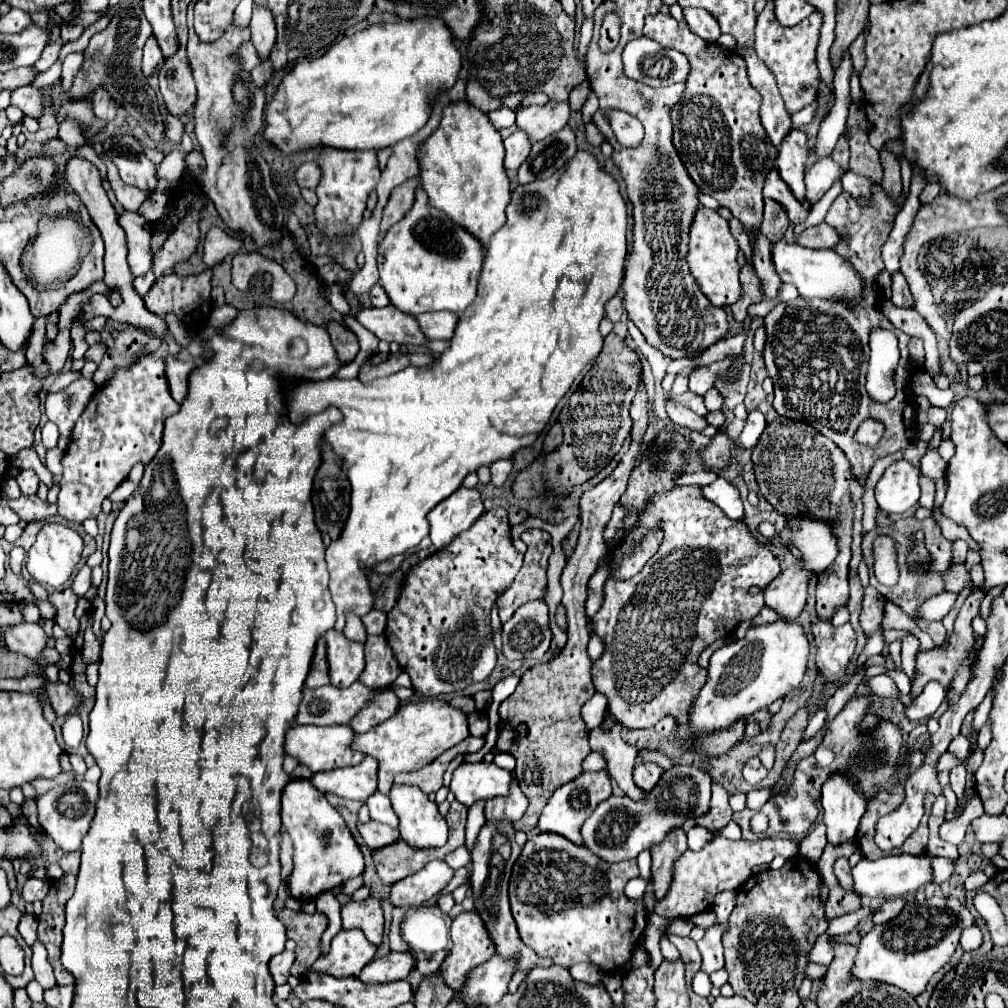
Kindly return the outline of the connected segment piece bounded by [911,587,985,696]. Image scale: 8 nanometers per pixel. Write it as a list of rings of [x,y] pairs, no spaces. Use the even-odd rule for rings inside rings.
[[[973,587],[970,595],[966,598],[964,604],[955,618],[955,626],[953,626],[953,632],[947,640],[947,644],[943,646],[935,646],[931,650],[919,650],[917,652],[917,664],[915,664],[915,674],[911,678],[911,696],[917,696],[921,692],[921,688],[927,684],[927,680],[939,680],[945,688],[949,688],[949,682],[951,678],[955,676],[957,672],[957,666],[965,660],[969,648],[971,648],[971,638],[973,638],[973,632],[971,632],[971,622],[980,611],[980,605],[984,598],[984,594],[978,588]]]

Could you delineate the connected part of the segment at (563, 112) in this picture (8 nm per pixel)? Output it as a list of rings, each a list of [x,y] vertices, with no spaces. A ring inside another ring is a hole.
[[[551,100],[545,106],[519,106],[517,108],[517,128],[527,132],[531,142],[539,142],[549,134],[561,130],[569,120],[569,104]]]

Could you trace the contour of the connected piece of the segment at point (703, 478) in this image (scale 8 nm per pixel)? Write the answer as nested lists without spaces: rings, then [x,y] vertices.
[[[694,472],[694,473],[687,473],[687,477],[685,480],[681,480],[681,478],[675,478],[675,484],[677,486],[688,486],[688,485],[699,485],[705,486],[705,484],[711,484],[713,480],[717,478],[717,474],[715,472]]]

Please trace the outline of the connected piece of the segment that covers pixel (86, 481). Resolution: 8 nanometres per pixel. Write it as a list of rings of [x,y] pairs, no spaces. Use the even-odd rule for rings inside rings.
[[[149,354],[129,368],[115,370],[115,378],[93,394],[87,410],[75,424],[71,446],[63,458],[59,516],[71,522],[97,518],[101,502],[127,480],[131,468],[137,462],[147,464],[155,458],[165,418],[175,412],[179,412],[179,404],[169,394],[163,360]]]

